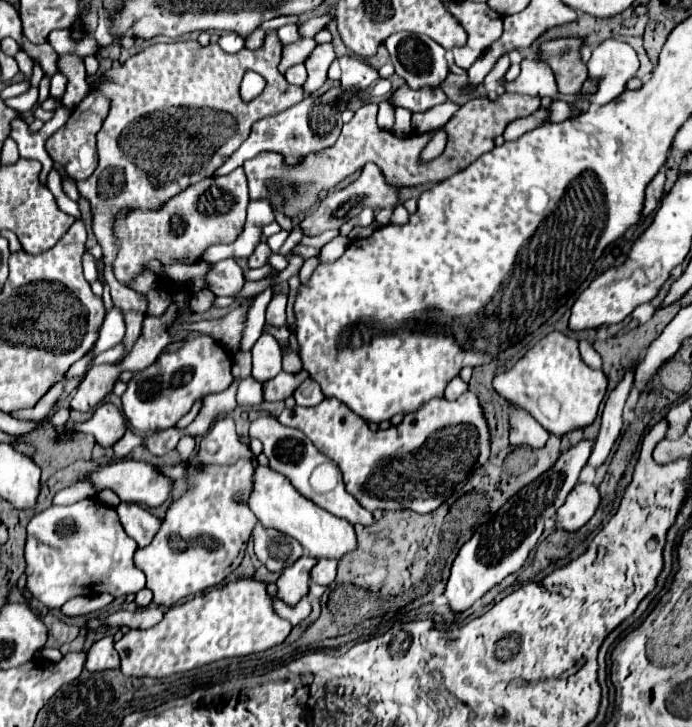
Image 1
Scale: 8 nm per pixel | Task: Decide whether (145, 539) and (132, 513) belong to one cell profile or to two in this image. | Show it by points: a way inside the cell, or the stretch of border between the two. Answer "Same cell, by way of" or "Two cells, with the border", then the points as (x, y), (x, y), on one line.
Same cell, by way of (143, 540)

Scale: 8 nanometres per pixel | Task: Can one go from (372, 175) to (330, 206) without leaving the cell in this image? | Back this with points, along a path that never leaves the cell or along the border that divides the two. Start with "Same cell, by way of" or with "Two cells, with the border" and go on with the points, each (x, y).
Same cell, by way of (351, 192)

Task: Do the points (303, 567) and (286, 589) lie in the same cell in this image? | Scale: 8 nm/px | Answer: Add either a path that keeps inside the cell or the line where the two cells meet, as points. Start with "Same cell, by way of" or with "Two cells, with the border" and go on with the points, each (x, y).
Same cell, by way of (294, 576)

